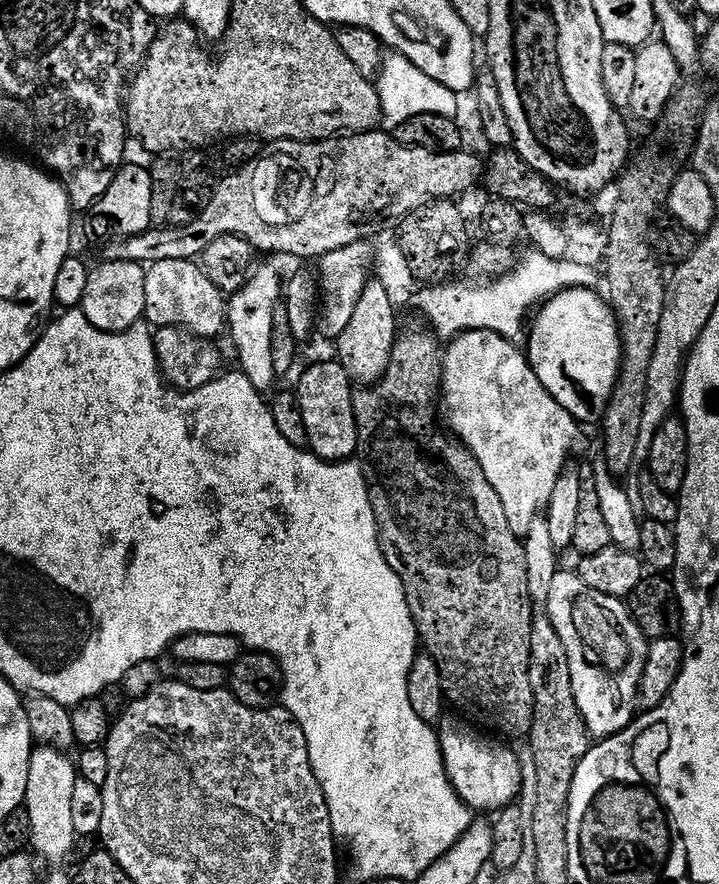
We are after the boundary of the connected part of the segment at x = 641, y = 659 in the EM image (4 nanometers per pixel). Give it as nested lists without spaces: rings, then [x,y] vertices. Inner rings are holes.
[[[560,570],[554,578],[546,615],[554,622],[562,646],[566,646],[574,702],[578,702],[589,737],[602,741],[617,736],[630,727],[638,715],[640,679],[650,643],[648,637],[636,625],[621,597],[602,594],[586,586],[575,571]]]

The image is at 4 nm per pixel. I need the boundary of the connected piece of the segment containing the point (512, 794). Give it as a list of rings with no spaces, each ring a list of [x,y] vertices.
[[[448,714],[438,725],[446,774],[462,802],[467,804],[473,813],[499,813],[501,808],[507,808],[513,803],[520,792],[520,760],[504,745],[507,743],[503,739],[485,734],[467,719],[459,719],[455,720],[452,714]]]

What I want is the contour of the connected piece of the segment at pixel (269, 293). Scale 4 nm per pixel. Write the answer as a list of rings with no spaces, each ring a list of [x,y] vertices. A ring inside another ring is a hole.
[[[260,266],[253,271],[251,279],[246,286],[242,286],[242,290],[231,293],[226,304],[226,324],[230,332],[232,328],[232,344],[240,359],[239,371],[250,378],[250,382],[262,394],[271,393],[272,383],[278,380],[271,358],[271,330],[274,325],[274,308],[281,303],[282,276],[280,280],[274,269]]]

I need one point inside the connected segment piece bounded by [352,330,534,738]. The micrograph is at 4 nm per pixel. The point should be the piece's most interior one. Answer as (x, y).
(442, 527)

